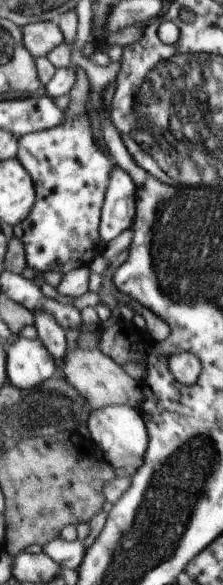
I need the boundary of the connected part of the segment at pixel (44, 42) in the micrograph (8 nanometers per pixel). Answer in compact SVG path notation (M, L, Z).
M42 21L23 28L24 42L35 56L48 56L64 40L57 23Z

